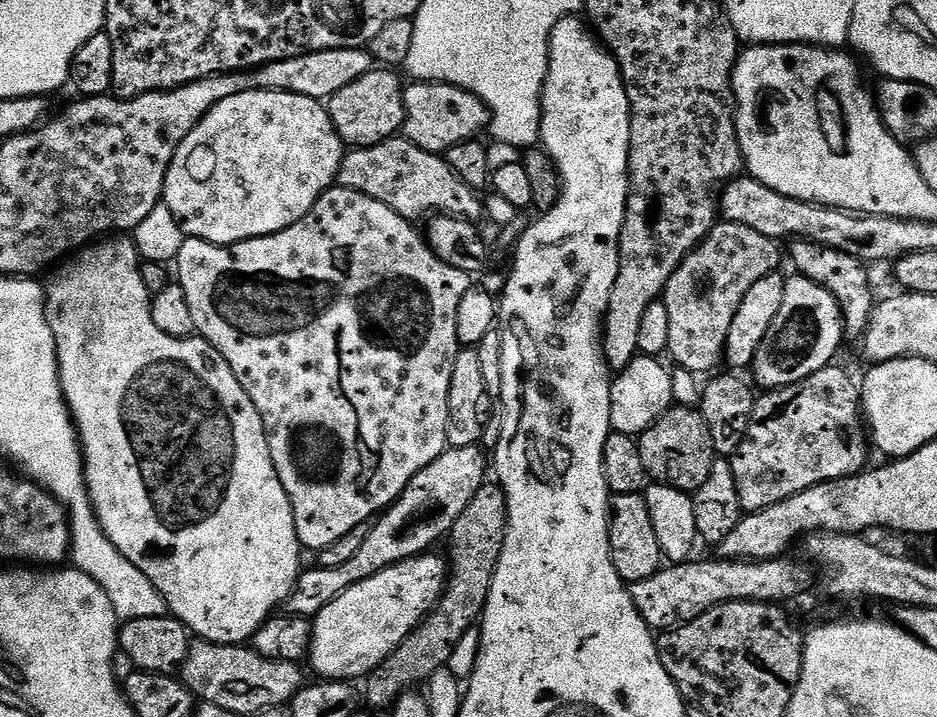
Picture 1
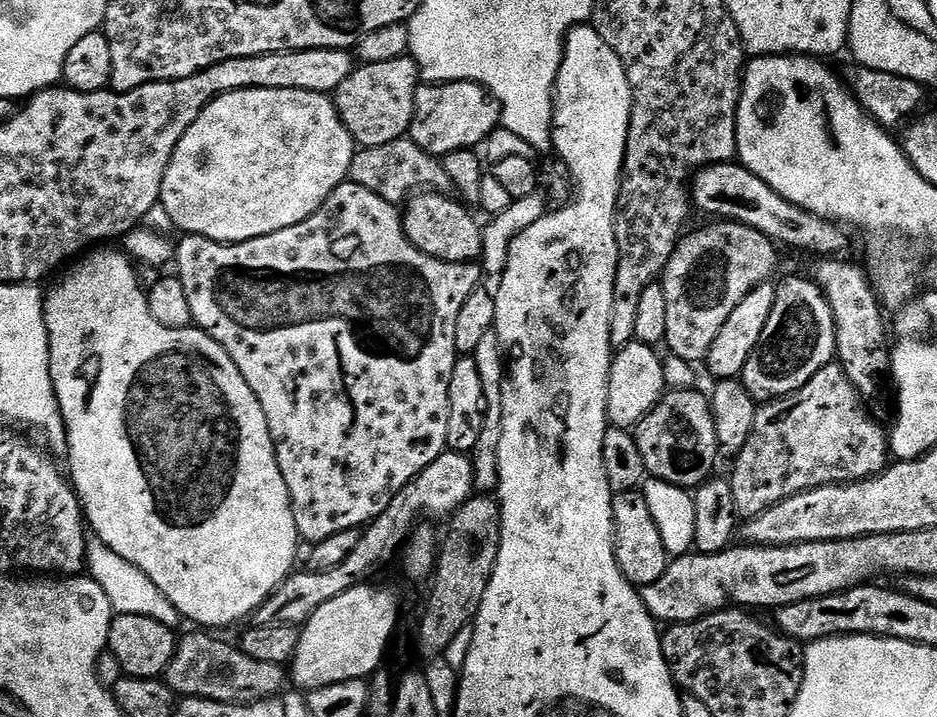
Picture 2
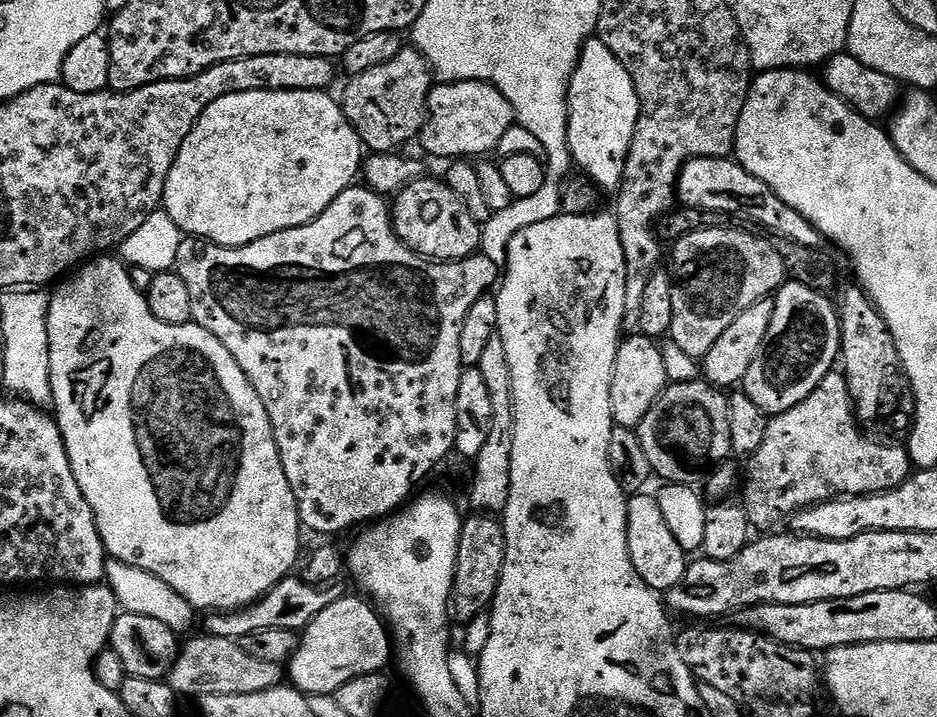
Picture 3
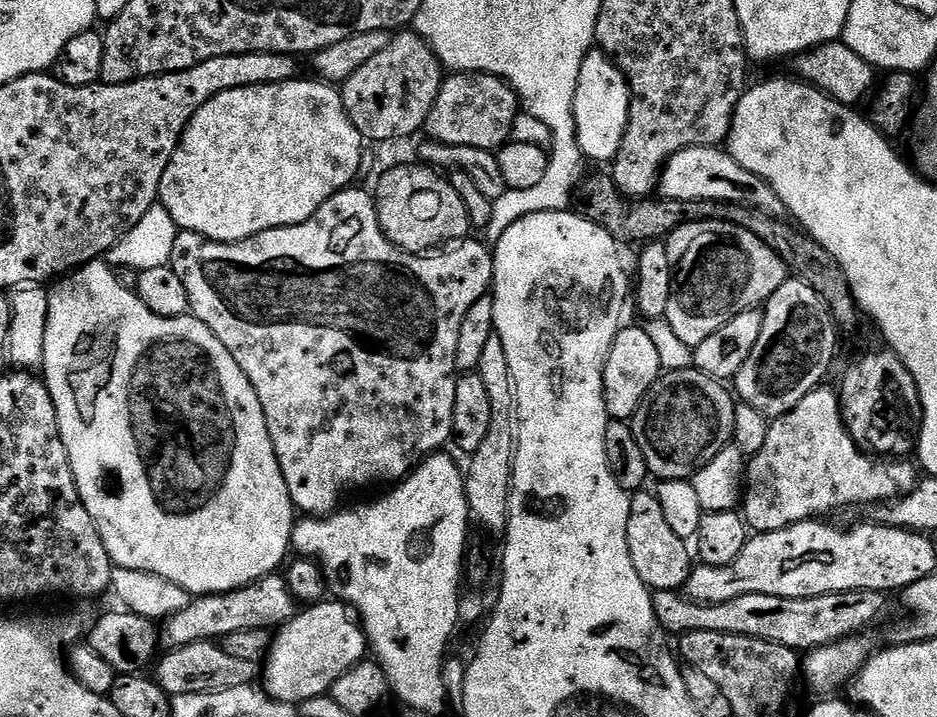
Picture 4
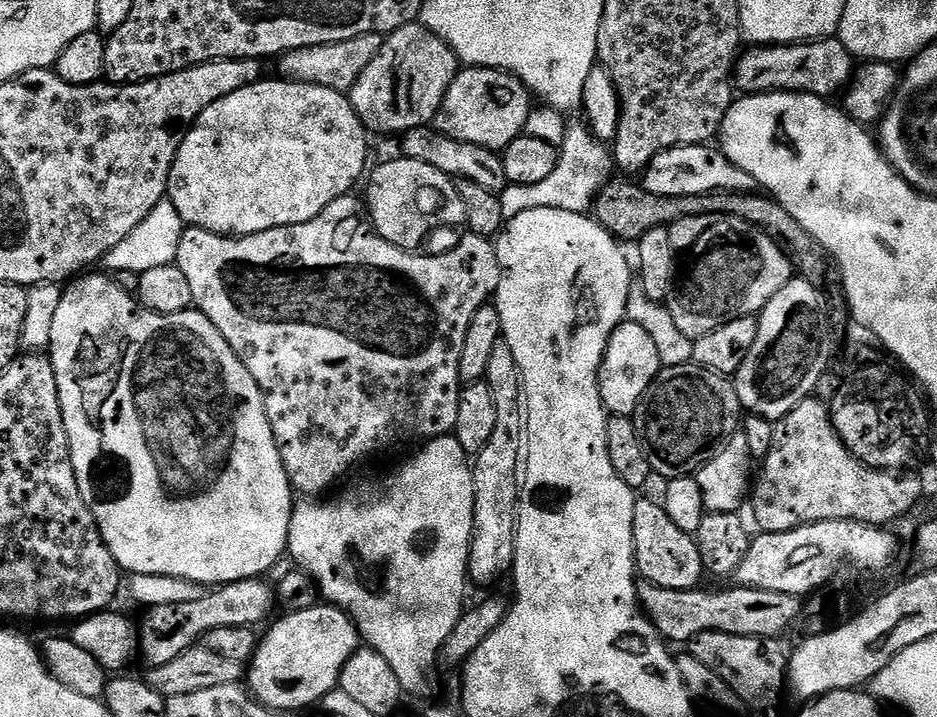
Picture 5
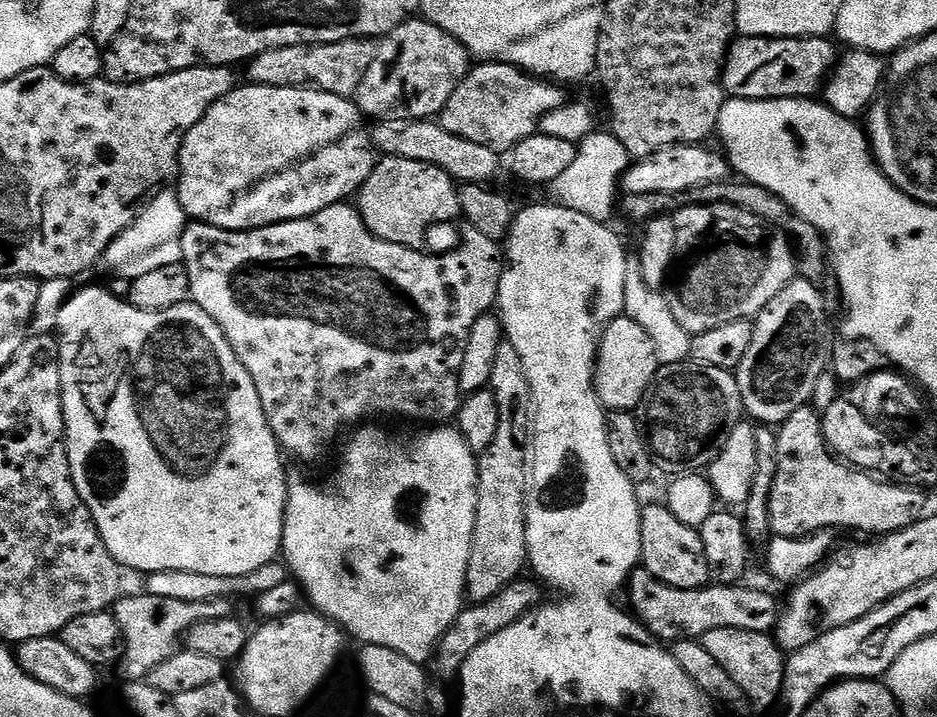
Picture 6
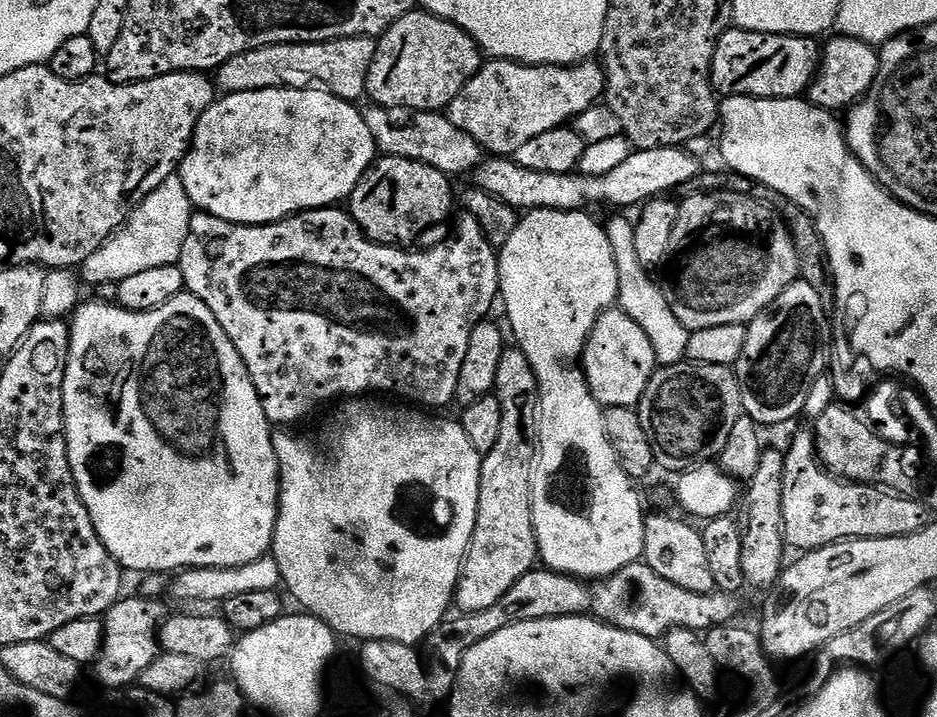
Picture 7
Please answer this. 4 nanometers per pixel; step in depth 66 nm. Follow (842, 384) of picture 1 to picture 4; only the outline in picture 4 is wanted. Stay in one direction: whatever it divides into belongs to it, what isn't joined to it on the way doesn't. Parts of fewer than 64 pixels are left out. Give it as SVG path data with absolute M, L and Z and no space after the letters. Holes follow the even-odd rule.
M835 387L815 388L798 406L775 417L769 423L766 442L746 464L746 487L742 497L742 515L753 533L773 532L801 524L804 520L824 518L827 512L852 508L855 504L880 506L908 496L918 483L918 468L908 458L881 458L864 452L850 438L840 413L840 398Z

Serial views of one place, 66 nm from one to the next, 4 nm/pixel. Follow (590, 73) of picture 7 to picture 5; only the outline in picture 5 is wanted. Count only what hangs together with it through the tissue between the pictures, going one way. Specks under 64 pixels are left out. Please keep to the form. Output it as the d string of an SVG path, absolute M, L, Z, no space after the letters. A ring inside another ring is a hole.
M461 67L442 106L436 112L434 128L443 136L463 143L474 143L475 146L488 148L499 153L514 138L525 135L527 118L533 112L534 100L517 76L511 76L501 68Z

